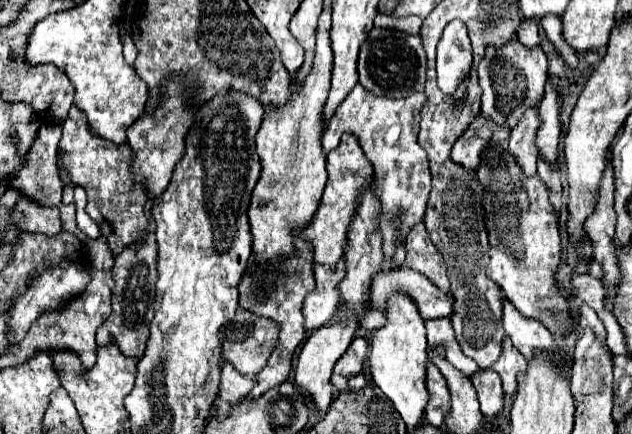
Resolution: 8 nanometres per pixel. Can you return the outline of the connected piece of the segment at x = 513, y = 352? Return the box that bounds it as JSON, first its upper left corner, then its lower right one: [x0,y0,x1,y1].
[492,338,528,398]

